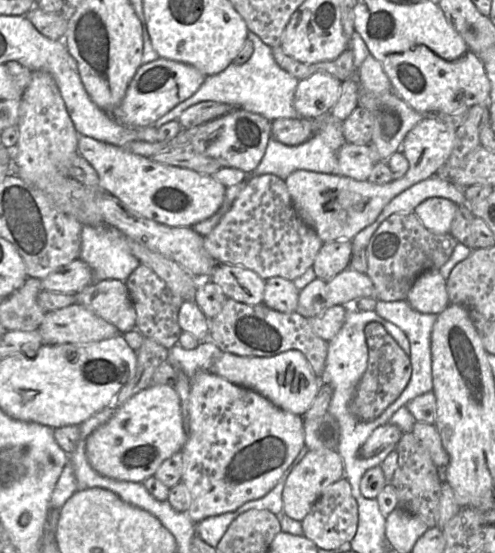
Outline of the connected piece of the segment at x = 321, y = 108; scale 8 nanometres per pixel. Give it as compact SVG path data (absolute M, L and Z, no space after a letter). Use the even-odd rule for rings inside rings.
M319 72L300 80L294 96L296 111L305 119L330 114L340 98L341 85L336 77Z

